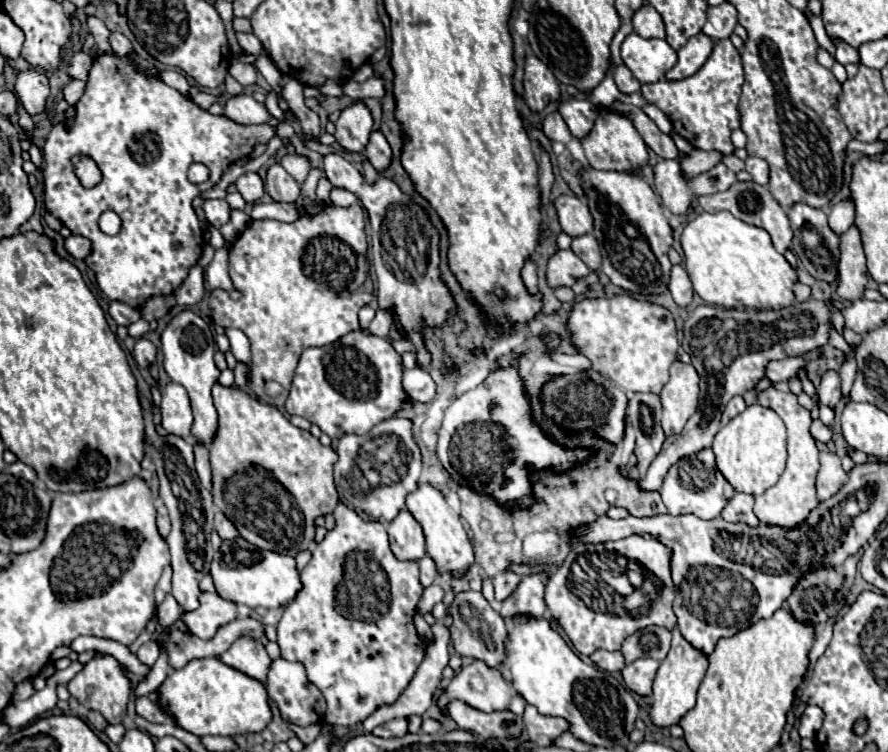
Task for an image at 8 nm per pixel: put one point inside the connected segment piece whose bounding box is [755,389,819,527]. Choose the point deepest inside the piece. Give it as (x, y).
(786, 503)

